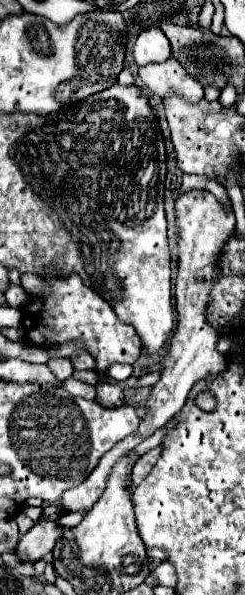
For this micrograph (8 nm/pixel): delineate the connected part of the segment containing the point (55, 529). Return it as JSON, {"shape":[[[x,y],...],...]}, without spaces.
{"shape":[[[39,520],[21,540],[17,546],[17,556],[23,562],[37,562],[45,554],[49,554],[55,542],[61,536],[61,526],[51,520]]]}

